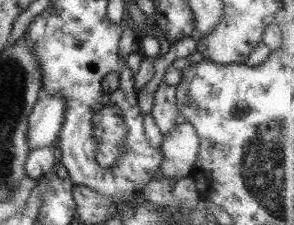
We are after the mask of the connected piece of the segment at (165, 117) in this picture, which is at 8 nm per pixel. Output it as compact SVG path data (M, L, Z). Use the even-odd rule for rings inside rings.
M163 81L159 84L151 114L164 136L177 125L175 118L179 116L179 111L177 111L176 86L168 85Z

